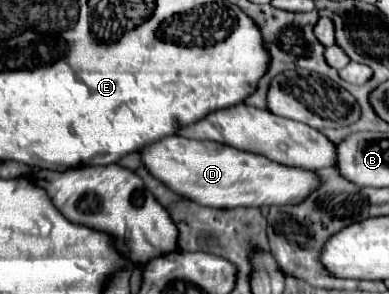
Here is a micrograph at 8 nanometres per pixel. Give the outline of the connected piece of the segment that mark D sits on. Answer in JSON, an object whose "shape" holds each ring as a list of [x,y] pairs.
{"shape":[[[183,136],[163,138],[141,150],[147,170],[167,184],[175,194],[209,208],[263,208],[289,206],[307,200],[323,182],[317,172],[293,168],[269,160],[267,156],[245,152],[227,144],[209,140],[191,140]]]}

